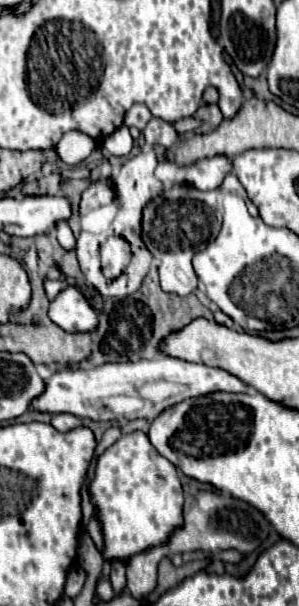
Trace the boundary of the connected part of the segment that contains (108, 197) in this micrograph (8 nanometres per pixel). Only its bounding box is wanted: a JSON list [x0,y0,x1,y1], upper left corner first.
[79,181,113,215]

